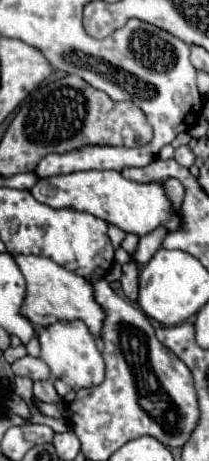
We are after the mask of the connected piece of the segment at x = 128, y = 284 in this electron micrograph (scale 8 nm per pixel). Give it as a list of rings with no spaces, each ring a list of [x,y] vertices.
[[[129,262],[123,266],[123,276],[121,276],[121,288],[125,296],[135,302],[137,300],[137,266],[135,262]]]

